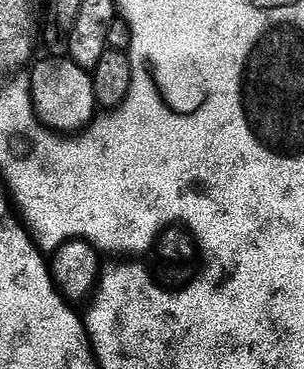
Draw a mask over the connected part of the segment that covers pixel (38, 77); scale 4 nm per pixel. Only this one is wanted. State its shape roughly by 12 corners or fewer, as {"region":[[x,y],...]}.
{"region":[[75,59],[31,67],[34,113],[59,134],[95,119],[93,75]]}

